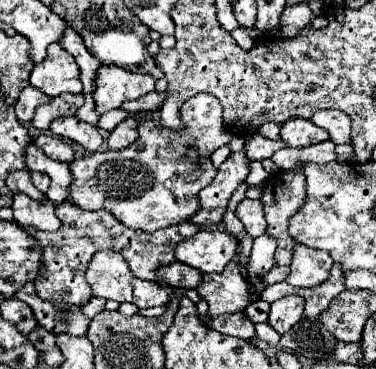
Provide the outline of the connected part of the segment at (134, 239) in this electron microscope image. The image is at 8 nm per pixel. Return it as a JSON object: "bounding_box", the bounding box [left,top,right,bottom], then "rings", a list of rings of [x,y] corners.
{"bounding_box":[34,200,200,304],"rings":[[[70,200],[56,206],[56,216],[62,220],[62,226],[56,232],[50,232],[50,234],[36,232],[34,234],[34,238],[40,242],[40,250],[42,250],[40,272],[38,272],[38,278],[34,280],[34,286],[36,286],[36,294],[42,300],[66,302],[66,304],[84,304],[92,298],[92,288],[88,286],[84,272],[86,272],[88,260],[98,250],[118,248],[138,278],[156,280],[156,268],[170,264],[174,260],[176,244],[180,240],[186,240],[188,236],[194,236],[200,230],[192,222],[178,224],[176,228],[156,230],[156,232],[132,230],[106,210],[92,210],[92,212],[82,210],[76,204],[72,204]]]}

